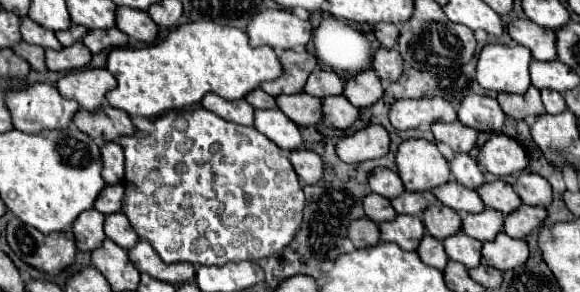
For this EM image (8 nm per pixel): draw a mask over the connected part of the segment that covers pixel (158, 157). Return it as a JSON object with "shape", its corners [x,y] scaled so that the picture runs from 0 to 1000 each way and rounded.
{"shape":[[[336,370],[336,377],[302,377],[288,384],[284,397],[271,404],[264,418],[260,452],[243,452],[236,445],[229,466],[216,466],[205,479],[209,507],[216,514],[216,685],[212,685],[212,733],[222,747],[226,774],[240,801],[240,815],[253,822],[267,863],[278,877],[281,897],[302,904],[302,897],[329,897],[336,911],[384,911],[395,897],[412,897],[412,890],[450,890],[464,877],[484,870],[502,822],[512,808],[519,760],[522,760],[522,712],[526,712],[526,664],[522,637],[516,623],[516,603],[502,575],[498,527],[495,514],[481,507],[474,486],[457,473],[447,445],[429,438],[429,432],[412,432],[402,418],[384,418],[374,390],[353,377],[353,370]]]}

